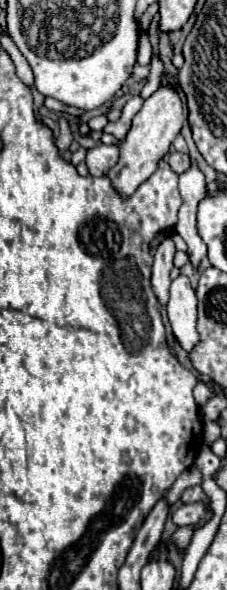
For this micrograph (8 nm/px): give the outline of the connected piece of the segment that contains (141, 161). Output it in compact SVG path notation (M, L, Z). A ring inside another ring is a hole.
M160 86L152 96L148 96L138 110L138 114L132 120L132 128L126 136L126 140L120 144L120 160L114 168L110 168L108 176L116 190L120 194L128 196L140 186L140 182L148 180L152 176L152 170L156 170L158 162L168 154L172 140L180 134L180 128L184 124L184 112L182 112L182 100L178 92L170 86Z

